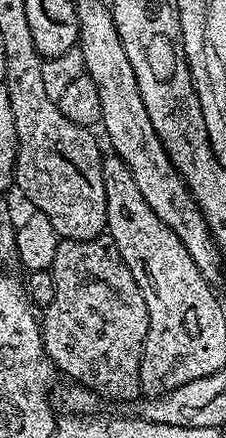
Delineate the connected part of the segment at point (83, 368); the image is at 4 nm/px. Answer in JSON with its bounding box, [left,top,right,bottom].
[41,237,149,403]

